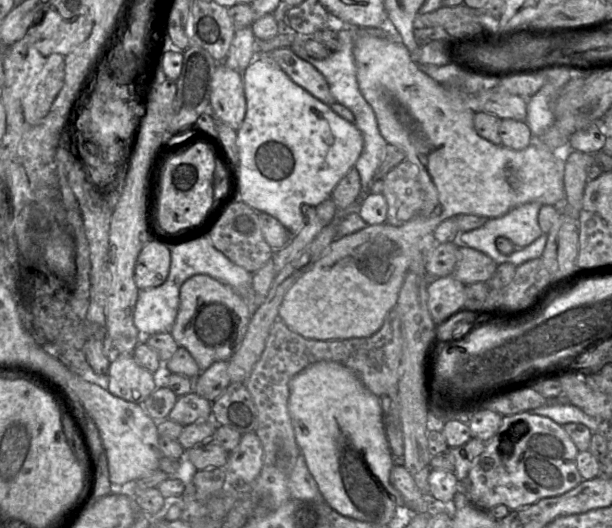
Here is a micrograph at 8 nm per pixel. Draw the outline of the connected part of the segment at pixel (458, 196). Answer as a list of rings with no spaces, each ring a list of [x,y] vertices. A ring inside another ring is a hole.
[[[357,30],[353,47],[353,55],[360,91],[375,112],[381,135],[384,137],[386,142],[400,148],[405,153],[406,160],[411,161],[418,167],[419,181],[424,192],[424,204],[422,209],[412,219],[401,226],[393,226],[386,222],[378,225],[367,225],[362,230],[334,240],[327,251],[293,283],[286,292],[283,301],[279,306],[279,319],[290,330],[307,339],[322,341],[345,340],[350,338],[364,338],[375,334],[383,325],[389,311],[396,306],[399,292],[412,259],[418,252],[422,252],[424,242],[429,238],[429,236],[433,236],[433,232],[436,227],[446,219],[456,217],[461,214],[477,215],[489,219],[498,218],[505,215],[510,210],[526,203],[539,202],[542,205],[554,206],[565,198],[563,152],[553,152],[547,145],[534,137],[533,142],[522,150],[514,150],[505,147],[504,145],[496,145],[482,138],[476,132],[473,122],[474,114],[478,110],[475,108],[472,100],[472,96],[475,95],[466,95],[464,93],[462,96],[452,96],[449,94],[442,84],[438,83],[429,75],[421,71],[414,56],[401,42],[401,40],[394,40],[390,37],[378,37],[370,34],[367,30]]]

